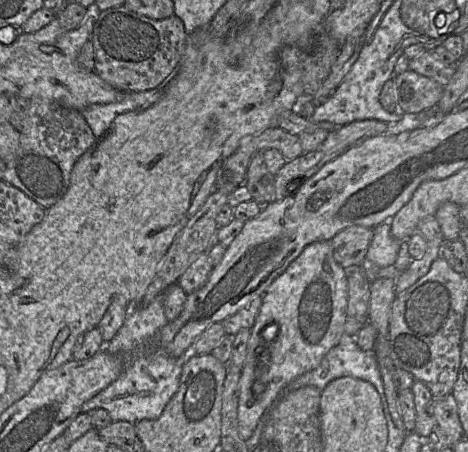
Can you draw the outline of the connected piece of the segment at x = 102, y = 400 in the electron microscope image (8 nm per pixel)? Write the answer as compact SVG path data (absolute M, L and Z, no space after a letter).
M163 294L157 295L148 305L130 312L118 333L105 344L104 349L125 358L122 374L105 389L83 403L81 412L102 408L113 422L132 424L144 419L157 419L166 404L179 388L184 358L165 353L158 345L159 331L168 323L163 309Z

